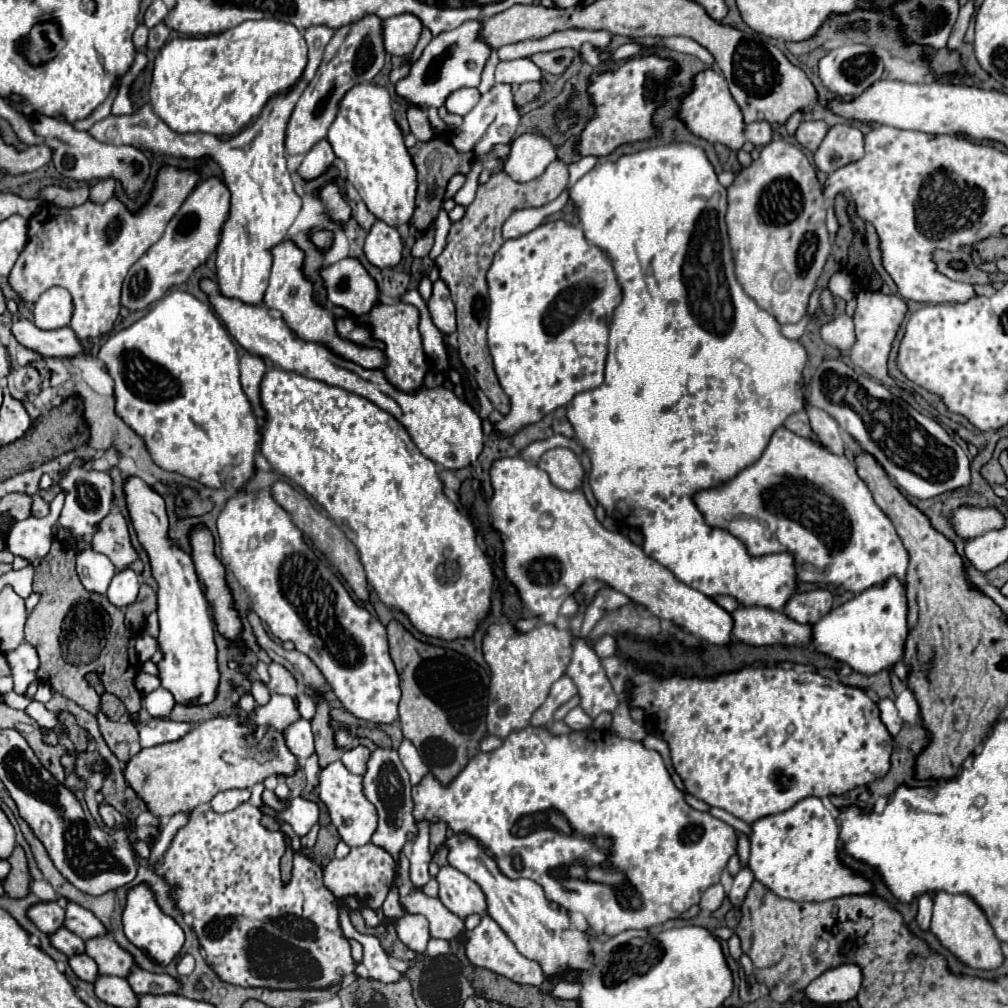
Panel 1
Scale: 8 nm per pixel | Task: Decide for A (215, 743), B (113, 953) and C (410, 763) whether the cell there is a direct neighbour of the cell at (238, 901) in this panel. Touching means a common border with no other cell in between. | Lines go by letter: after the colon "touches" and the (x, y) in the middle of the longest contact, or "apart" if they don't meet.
A: touches (199, 806)
B: apart
C: apart

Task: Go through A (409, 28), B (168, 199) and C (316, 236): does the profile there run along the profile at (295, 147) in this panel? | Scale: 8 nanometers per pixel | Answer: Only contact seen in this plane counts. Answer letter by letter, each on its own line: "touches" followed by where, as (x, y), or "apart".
A: touches (383, 37)
B: apart
C: apart

